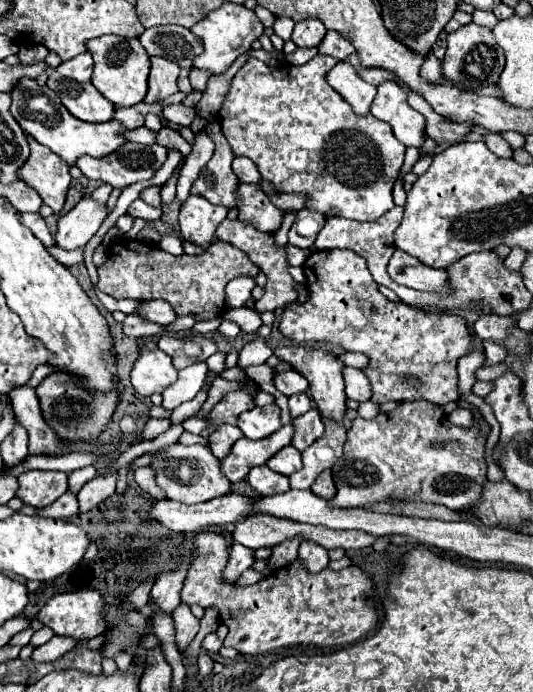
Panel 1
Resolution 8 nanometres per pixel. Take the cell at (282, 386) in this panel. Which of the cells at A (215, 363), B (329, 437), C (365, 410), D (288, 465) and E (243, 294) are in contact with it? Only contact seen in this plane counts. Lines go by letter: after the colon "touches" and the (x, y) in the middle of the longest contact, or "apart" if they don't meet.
A: apart
B: apart
C: apart
D: apart
E: apart

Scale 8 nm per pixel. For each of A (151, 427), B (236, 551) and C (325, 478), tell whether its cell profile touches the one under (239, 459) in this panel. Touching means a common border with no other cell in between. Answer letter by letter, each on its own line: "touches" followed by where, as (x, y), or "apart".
A: apart
B: apart
C: apart

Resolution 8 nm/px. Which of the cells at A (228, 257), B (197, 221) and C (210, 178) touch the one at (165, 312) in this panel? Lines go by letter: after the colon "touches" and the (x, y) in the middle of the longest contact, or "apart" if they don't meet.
A: touches (165, 301)
B: apart
C: apart

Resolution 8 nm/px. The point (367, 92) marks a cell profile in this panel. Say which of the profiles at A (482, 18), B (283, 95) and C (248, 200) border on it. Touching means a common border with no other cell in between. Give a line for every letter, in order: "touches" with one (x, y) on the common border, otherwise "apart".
A: apart
B: touches (341, 95)
C: apart

